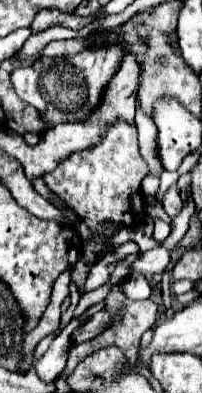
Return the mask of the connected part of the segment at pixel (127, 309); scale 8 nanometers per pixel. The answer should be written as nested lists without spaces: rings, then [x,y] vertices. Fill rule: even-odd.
[[[119,285],[109,291],[109,295],[107,295],[107,299],[105,299],[105,307],[107,307],[113,315],[119,315],[119,319],[113,323],[113,327],[109,327],[107,331],[103,331],[103,333],[97,335],[95,339],[89,339],[89,341],[85,341],[85,343],[77,343],[77,345],[73,345],[73,347],[69,349],[69,359],[67,359],[67,367],[65,367],[67,373],[71,373],[71,371],[75,369],[75,365],[77,365],[79,361],[83,361],[89,353],[99,351],[99,349],[103,349],[103,347],[111,347],[111,345],[119,347],[119,349],[127,355],[129,361],[135,361],[135,355],[137,355],[137,351],[139,351],[139,343],[141,343],[143,333],[145,333],[147,329],[151,329],[151,327],[155,325],[155,319],[157,319],[157,305],[155,305],[153,301],[131,301],[131,299],[127,299],[127,297],[121,293]]]

